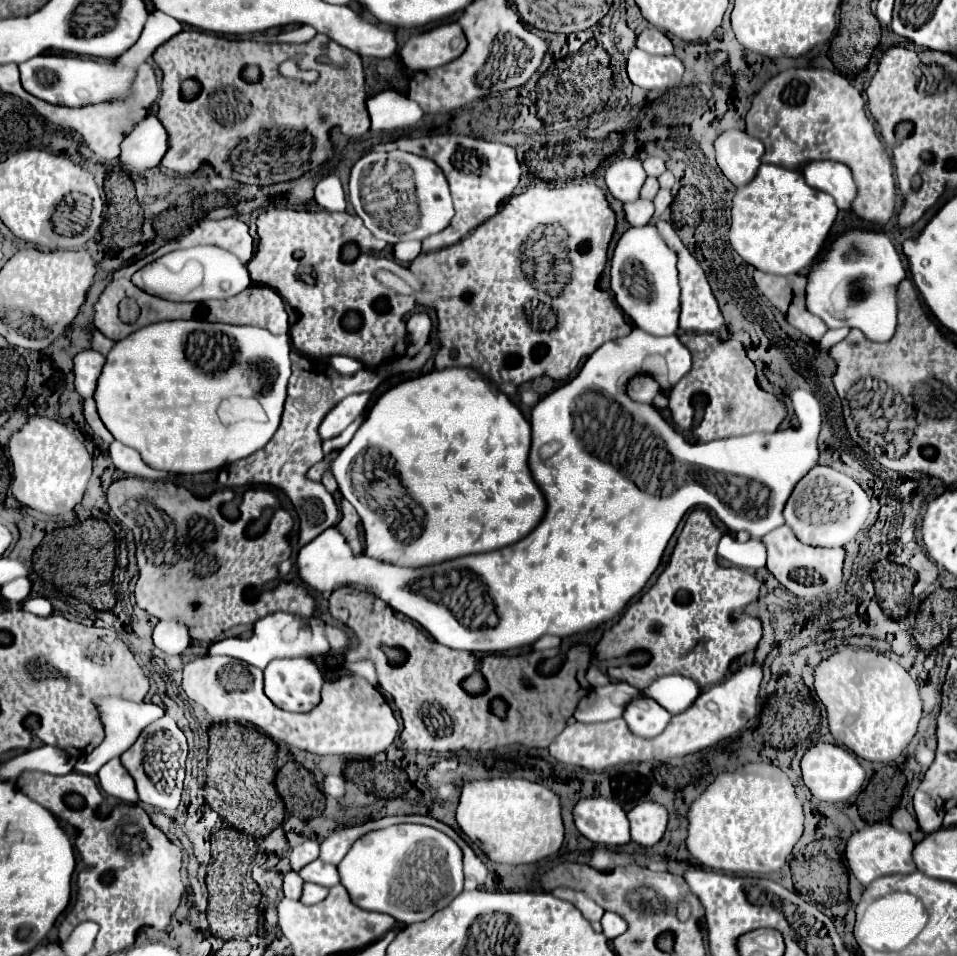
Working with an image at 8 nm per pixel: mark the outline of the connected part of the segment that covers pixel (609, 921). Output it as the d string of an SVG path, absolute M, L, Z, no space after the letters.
M605 912L605 914L603 914L603 918L601 918L601 926L603 926L603 932L605 932L605 936L607 936L609 940L617 938L619 934L623 934L623 932L627 930L625 920L623 920L621 916L613 914L613 912Z

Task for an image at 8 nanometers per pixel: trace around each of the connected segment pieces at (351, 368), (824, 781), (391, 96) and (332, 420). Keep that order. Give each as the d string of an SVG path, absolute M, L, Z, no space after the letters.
M335 355L331 357L330 363L340 374L352 375L363 367L361 362L355 360L348 356Z
M819 742L805 752L805 756L801 758L801 774L803 774L805 786L811 790L811 794L817 800L831 802L831 804L847 802L847 800L855 798L863 790L863 782L865 782L865 770L857 762L857 756L841 746L825 744L825 742Z
M391 88L371 96L367 100L367 110L371 116L373 132L409 128L415 126L423 116L423 110L415 102L411 102L406 94Z
M351 394L347 398L343 398L335 410L329 410L329 414L323 418L321 428L319 428L319 438L321 440L329 440L337 434L341 434L357 416L359 412L363 412L369 404L371 394Z

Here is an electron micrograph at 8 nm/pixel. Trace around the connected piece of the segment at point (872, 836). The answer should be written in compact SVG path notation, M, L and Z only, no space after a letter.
M875 822L865 826L863 830L853 832L845 842L845 858L851 874L863 884L871 884L875 878L887 876L887 874L911 874L915 872L915 862L911 858L913 852L913 840L907 832L895 830L889 822Z

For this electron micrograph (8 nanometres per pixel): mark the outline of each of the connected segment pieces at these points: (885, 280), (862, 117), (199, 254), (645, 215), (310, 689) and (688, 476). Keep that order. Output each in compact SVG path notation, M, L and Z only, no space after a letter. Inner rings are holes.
M845 230L835 240L825 244L825 250L819 254L819 260L809 268L805 306L807 306L807 310L811 310L819 318L823 318L829 328L843 328L843 326L859 328L869 340L887 342L895 332L895 324L897 324L895 292L897 292L897 284L903 278L905 278L903 264L887 234L875 232L875 230Z
M789 68L773 76L765 86L759 90L759 94L753 98L753 104L745 116L747 122L747 134L757 136L765 144L763 162L777 164L783 168L803 168L807 162L813 160L835 160L845 166L849 166L853 180L857 184L857 198L853 200L853 210L867 222L885 224L895 206L895 182L893 182L893 170L891 160L883 148L883 142L877 138L877 132L873 128L873 122L865 114L865 102L861 98L861 92L849 84L849 80L835 72L825 68Z
M193 246L173 250L151 264L145 264L133 274L131 282L157 298L167 298L171 302L205 302L211 298L231 298L243 292L251 284L251 278L245 264L241 264L235 254L229 254L217 246Z
M635 200L635 202L627 202L625 206L625 216L627 216L627 222L631 226L645 226L651 216L653 216L653 202L651 200Z
M285 658L273 660L265 668L265 694L281 710L287 712L309 712L319 704L319 692L323 686L323 674L327 666L317 664L311 658Z
M633 328L627 336L623 338L615 338L615 340L609 340L605 342L601 348L597 348L589 358L587 362L583 364L583 368L579 370L579 374L569 380L567 384L563 384L561 388L553 390L551 394L547 394L531 412L531 452L529 452L529 470L531 470L531 476L535 480L535 484L539 486L539 490L543 492L545 500L547 500L547 512L543 516L543 520L525 536L525 540L519 540L507 548L501 548L501 550L495 550L495 552L485 552L485 554L471 554L471 556L461 556L461 558L455 558L455 560L449 560L449 562L443 562L443 564L437 564L437 566L427 566L427 568L401 568L401 566L395 566L395 564L389 564L389 562L381 562L381 560L375 560L375 558L369 558L365 554L361 556L355 556L349 548L349 544L345 542L345 538L341 536L341 532L337 528L329 528L325 530L323 534L319 534L315 540L311 540L309 544L305 544L301 550L299 550L299 556L297 556L297 572L299 572L299 578L311 586L313 590L317 592L333 592L337 588L343 588L343 586L355 586L357 590L365 590L369 594L373 594L375 598L383 600L389 608L393 608L395 612L401 612L405 614L407 618L411 618L413 622L421 624L437 642L441 642L443 646L449 646L449 648L455 648L455 650L469 650L469 652L505 652L505 650L511 650L511 648L521 648L521 646L531 646L533 642L537 642L541 636L545 634L553 634L553 636L573 636L573 634L579 634L579 632L587 632L587 630L593 630L597 626L601 626L603 622L611 620L617 612L621 612L625 608L625 604L645 586L645 582L651 578L651 574L655 572L655 568L659 566L661 562L661 556L663 556L663 550L669 542L669 538L673 536L679 520L683 518L683 514L693 508L693 506L703 506L703 508L709 508L715 512L715 516L731 530L731 532L739 532L739 530L745 530L749 532L753 538L761 538L765 536L767 532L771 532L773 528L781 526L783 524L783 506L787 502L787 498L791 496L795 484L817 464L817 458L819 458L819 450L817 450L817 436L819 436L819 426L821 426L821 406L816 396L809 391L802 389L795 389L789 394L791 402L793 402L793 410L795 410L795 416L799 420L799 428L787 428L787 430L775 430L775 432L755 432L755 434L745 434L745 436L733 436L733 438L721 438L721 440L711 440L711 442L703 442L703 444L689 444L685 442L685 438L659 414L659 410L651 404L639 404L639 402L633 402L627 392L625 392L625 386L629 382L631 376L635 376L637 372L639 374L651 374L655 380L659 380L661 384L677 384L683 374L687 374L687 370L691 370L691 352L679 342L677 336L665 336L665 338L659 338L659 336L651 336L647 332L643 332L641 328ZM539 448L557 448L551 456L541 456L541 450ZM437 570L441 570L441 602L431 602L427 600L425 596L419 596L415 592L409 590L411 582L423 578L423 576L429 576L429 574L435 574Z

